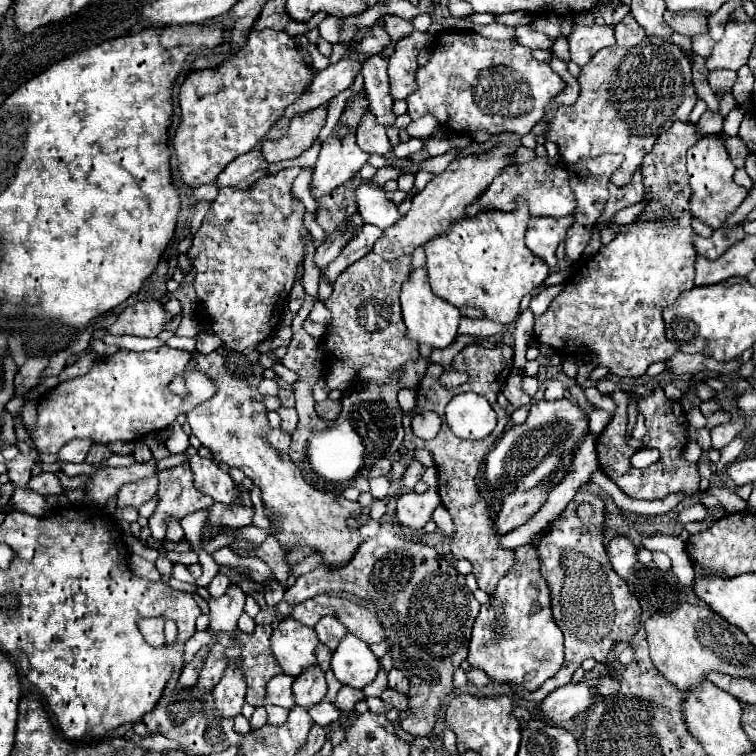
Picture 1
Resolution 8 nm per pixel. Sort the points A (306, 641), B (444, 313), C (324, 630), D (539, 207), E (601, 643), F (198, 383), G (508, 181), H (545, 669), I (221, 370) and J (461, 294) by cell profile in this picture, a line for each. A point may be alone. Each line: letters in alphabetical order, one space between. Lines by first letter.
A
B
C
D G
E
F
H
I
J

